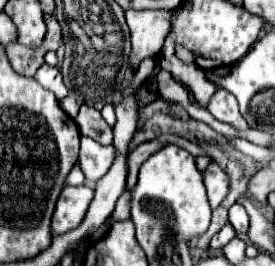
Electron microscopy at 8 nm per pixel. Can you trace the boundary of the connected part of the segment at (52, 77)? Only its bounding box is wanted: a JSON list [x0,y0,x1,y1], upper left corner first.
[35,63,69,99]

